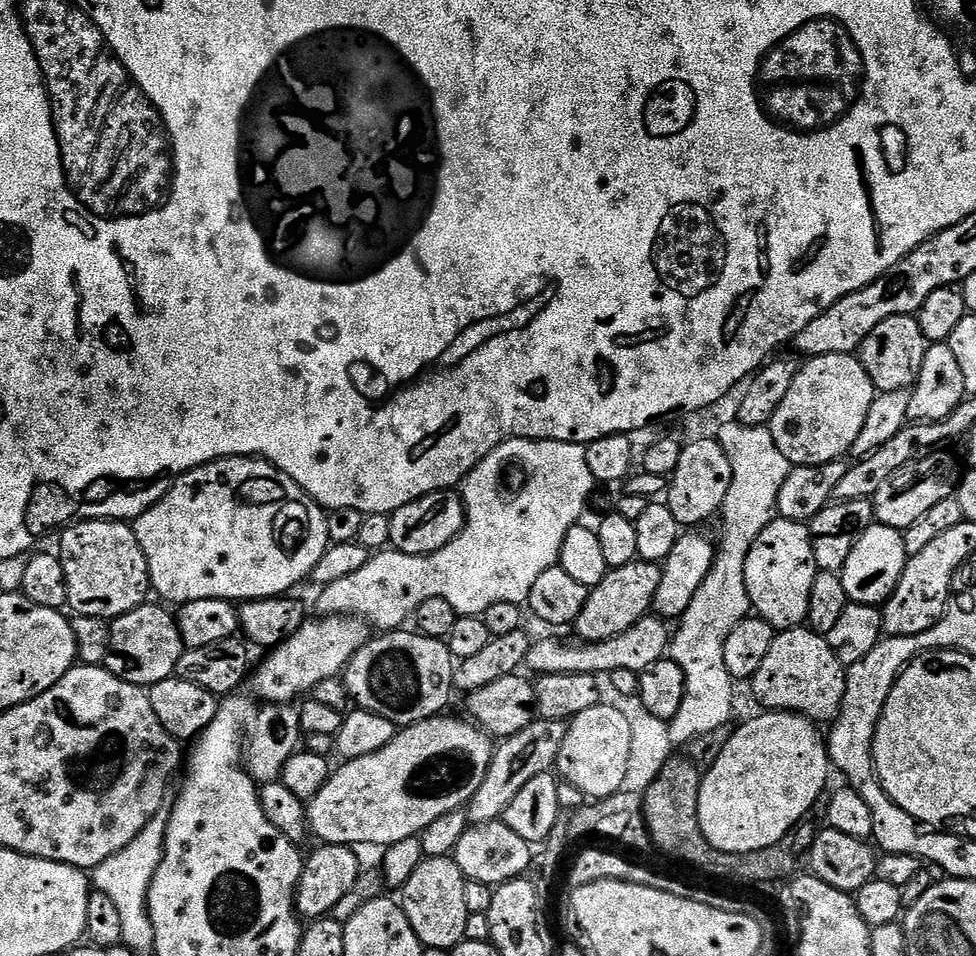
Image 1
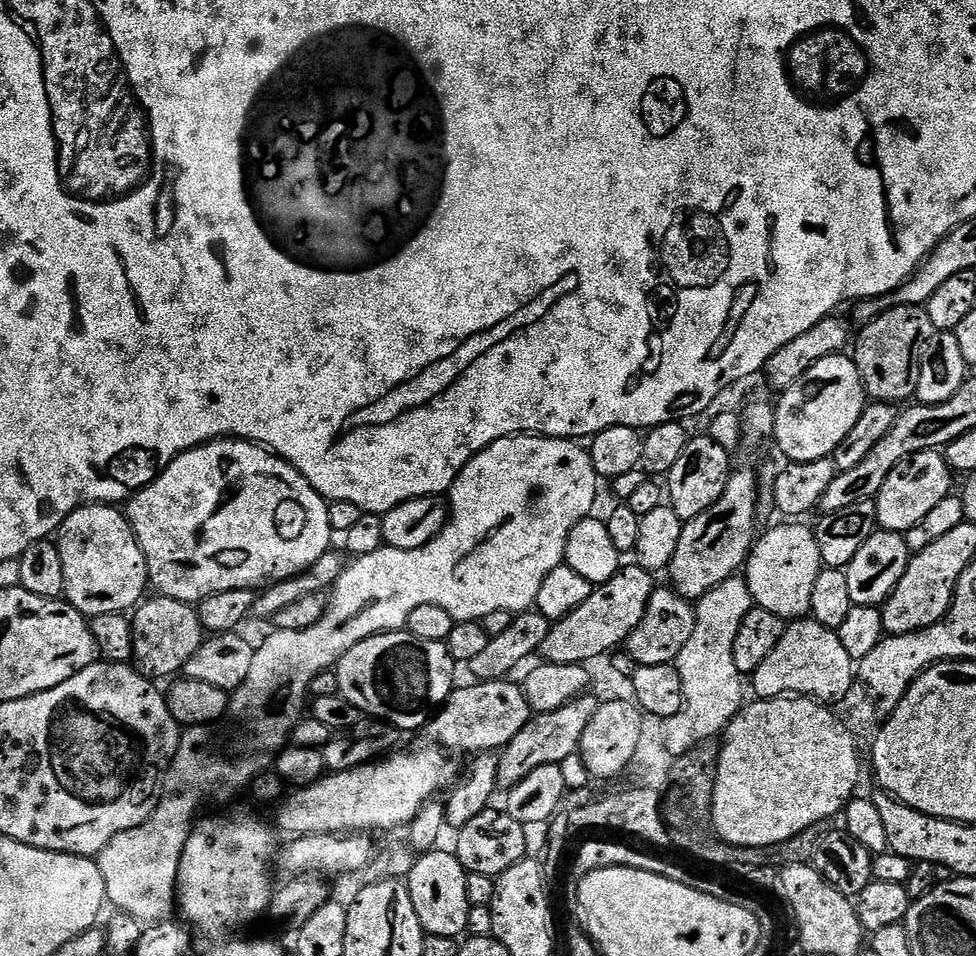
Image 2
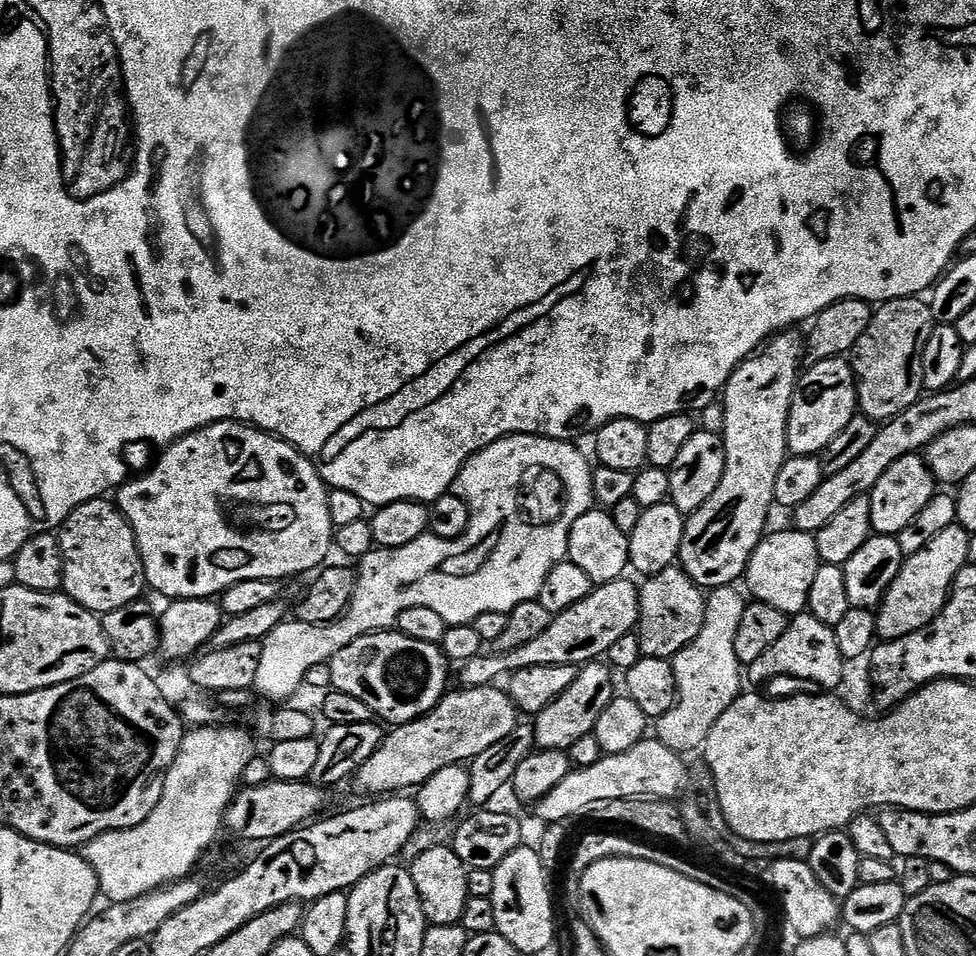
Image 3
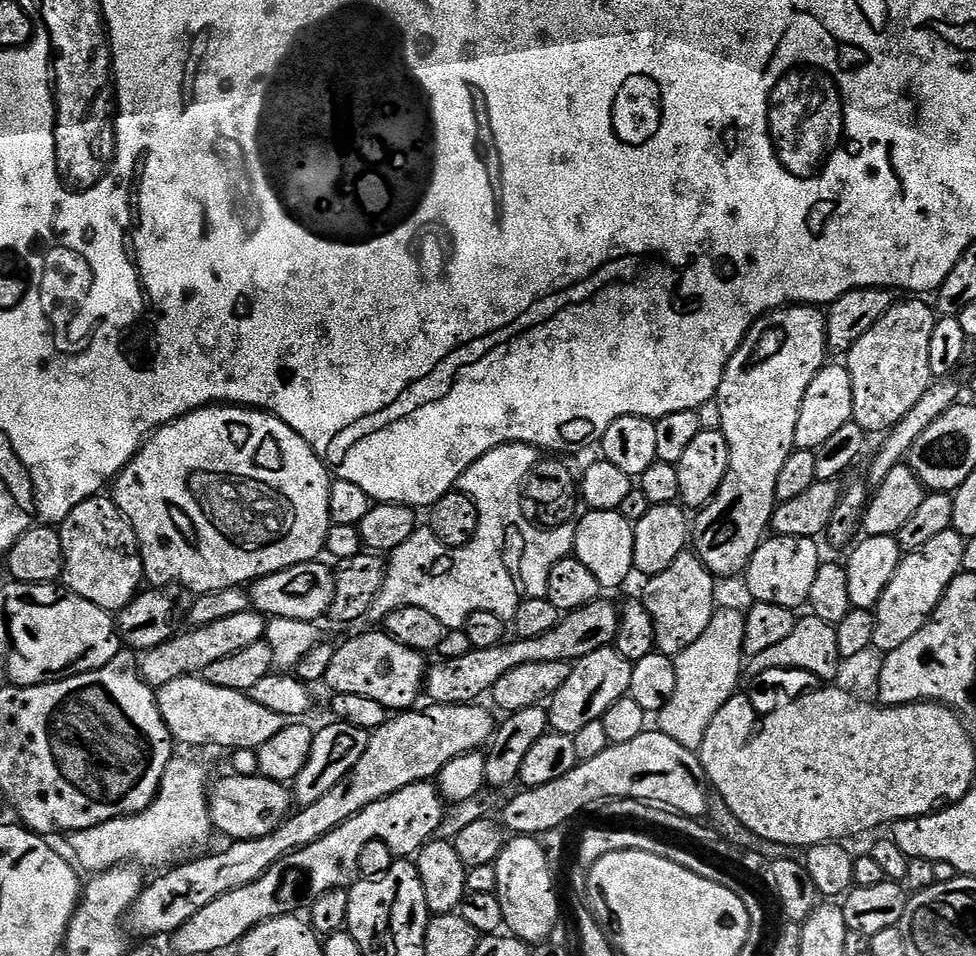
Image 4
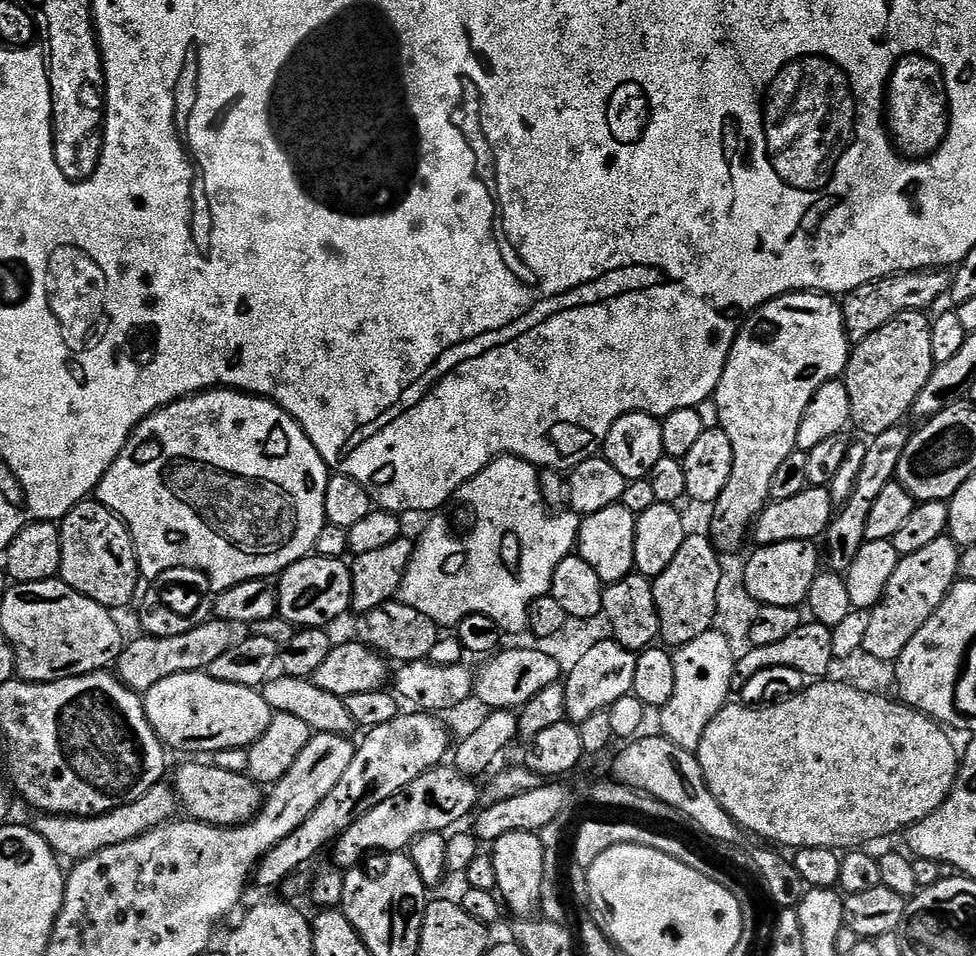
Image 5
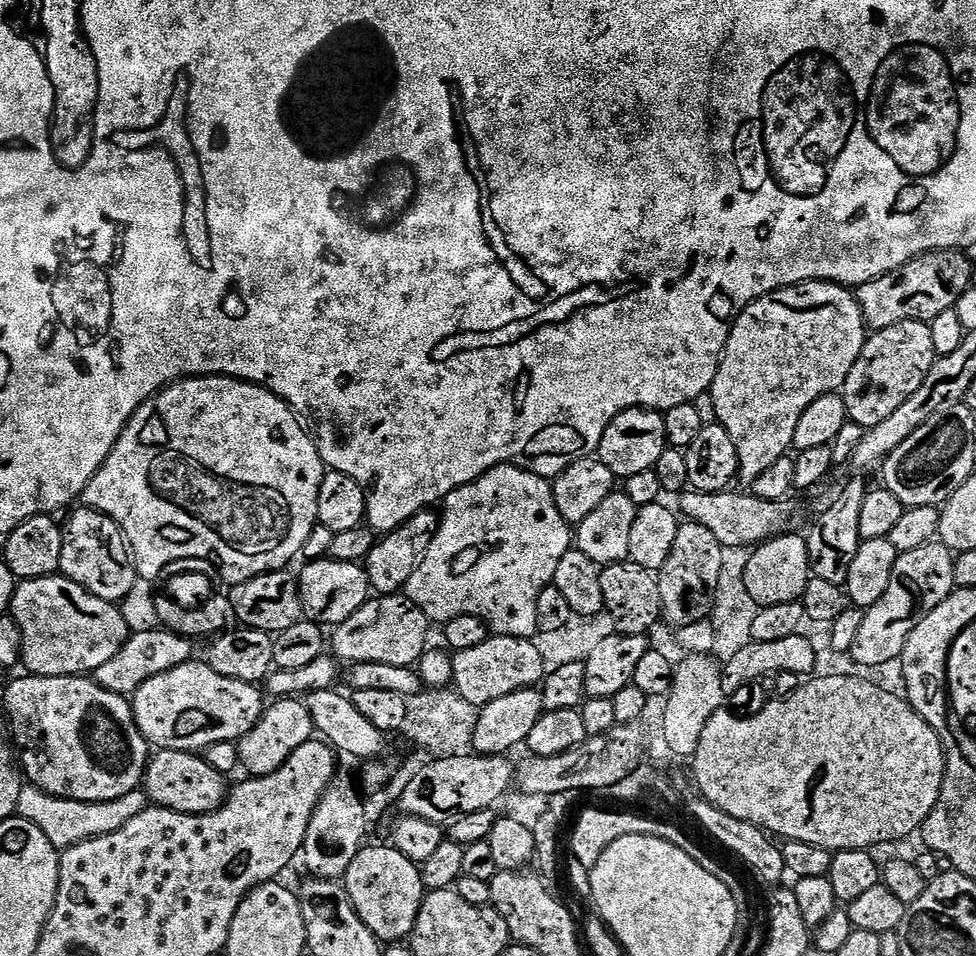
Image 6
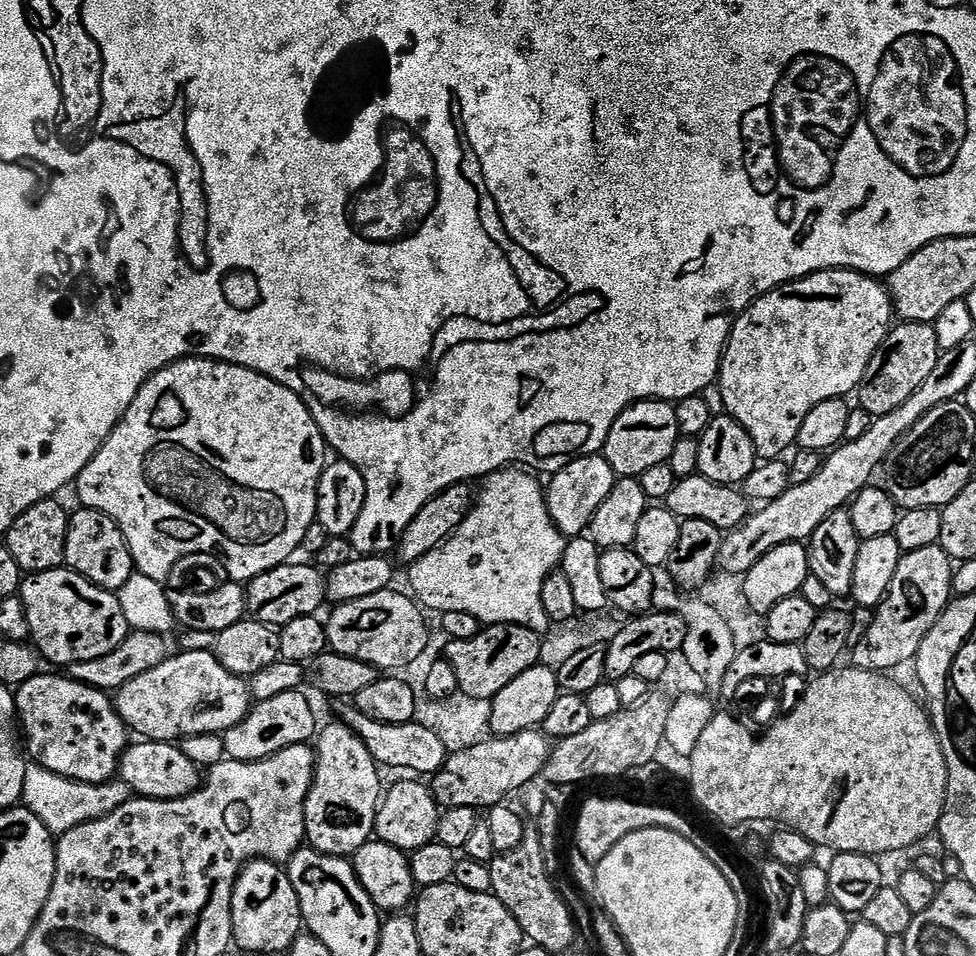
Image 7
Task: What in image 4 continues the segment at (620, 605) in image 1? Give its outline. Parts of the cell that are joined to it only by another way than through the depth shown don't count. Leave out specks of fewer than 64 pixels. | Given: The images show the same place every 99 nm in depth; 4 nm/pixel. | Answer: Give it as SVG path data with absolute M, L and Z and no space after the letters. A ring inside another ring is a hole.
M607 598L595 600L578 610L563 613L554 630L546 630L538 638L512 638L489 648L473 648L462 654L462 658L437 659L437 664L427 669L423 691L432 704L476 704L479 696L487 697L498 678L514 670L514 666L524 666L526 662L575 662L598 648L609 647L618 630L619 618L620 608L616 604L612 605Z

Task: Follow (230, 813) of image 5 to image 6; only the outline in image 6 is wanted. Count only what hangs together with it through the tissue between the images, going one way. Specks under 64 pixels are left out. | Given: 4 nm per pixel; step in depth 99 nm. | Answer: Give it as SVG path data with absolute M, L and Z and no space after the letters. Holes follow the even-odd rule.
M160 750L148 761L148 771L144 774L142 788L153 805L182 814L201 816L224 807L230 791L229 785L224 785L224 780L225 773L214 770L214 766L210 766L203 755Z

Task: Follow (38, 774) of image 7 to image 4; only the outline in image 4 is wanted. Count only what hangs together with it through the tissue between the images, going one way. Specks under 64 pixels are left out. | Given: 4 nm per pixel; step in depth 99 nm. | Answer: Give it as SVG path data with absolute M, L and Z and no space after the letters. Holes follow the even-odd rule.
M180 754L173 755L162 774L160 792L154 802L150 802L148 809L133 816L120 816L116 820L102 822L90 830L71 833L67 837L67 851L71 859L85 873L88 871L88 874L131 864L144 870L163 869L171 865L172 856L194 847L195 844L204 844L214 836L208 809L210 784L207 780L208 772L198 761L187 760Z

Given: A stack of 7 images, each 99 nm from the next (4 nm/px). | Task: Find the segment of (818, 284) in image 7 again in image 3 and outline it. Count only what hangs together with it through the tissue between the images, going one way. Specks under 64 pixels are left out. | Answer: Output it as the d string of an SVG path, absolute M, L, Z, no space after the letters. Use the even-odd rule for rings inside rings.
M785 330L779 334L773 335L755 354L743 360L742 363L734 370L734 374L729 378L728 385L724 387L722 393L722 403L724 406L724 431L722 439L724 442L724 453L726 453L726 470L722 474L722 482L718 482L718 490L714 490L714 494L710 494L710 502L706 502L706 506L702 506L696 512L691 513L685 519L684 531L686 535L682 538L682 546L680 547L679 567L684 569L689 578L705 590L713 588L727 588L737 583L736 579L743 577L748 571L748 563L754 554L754 550L760 545L761 540L766 535L766 529L769 527L768 515L774 509L774 482L778 479L778 470L782 470L785 460L788 459L790 453L788 451L788 411L792 405L792 399L796 393L796 381L802 375L802 367L800 368L800 359L803 361L806 356L806 340L803 335L800 336L796 330Z

